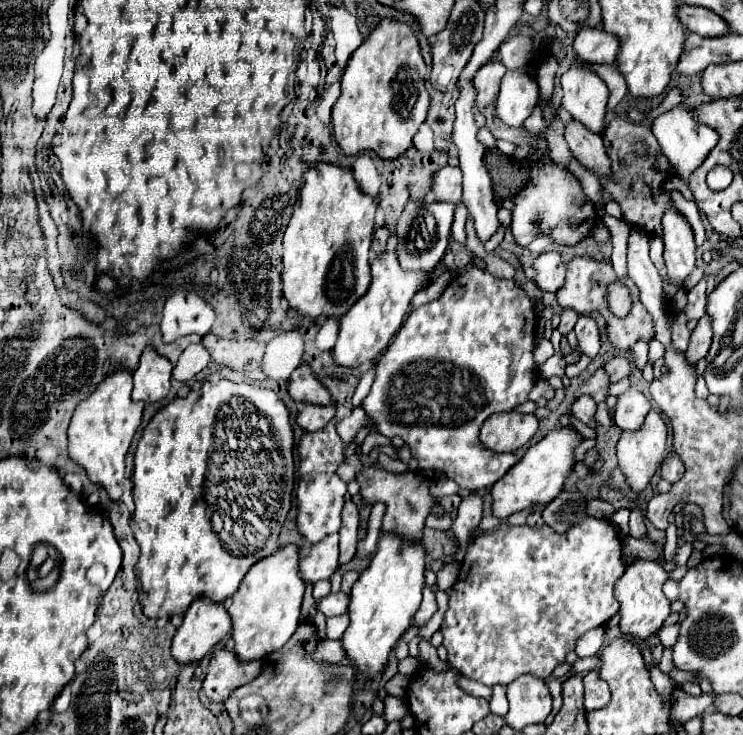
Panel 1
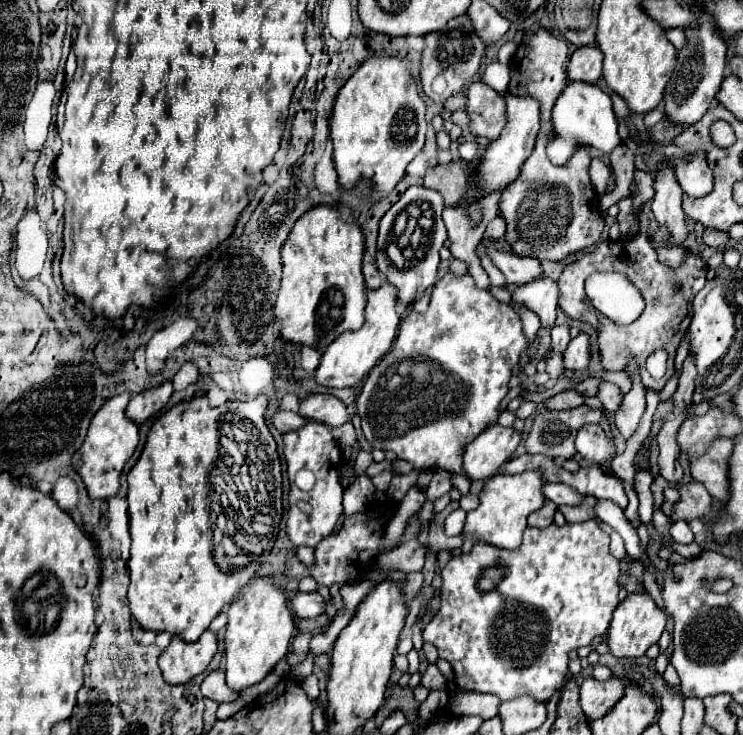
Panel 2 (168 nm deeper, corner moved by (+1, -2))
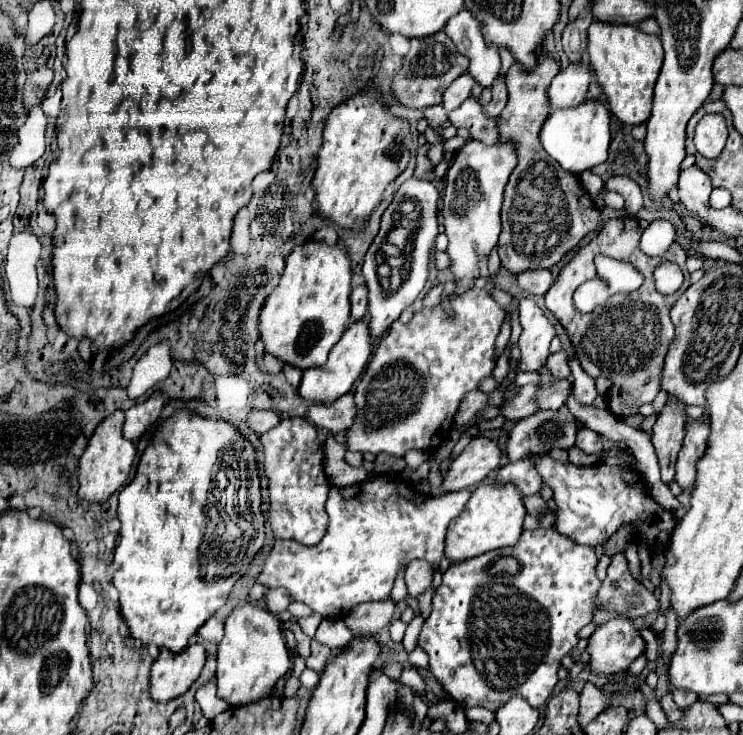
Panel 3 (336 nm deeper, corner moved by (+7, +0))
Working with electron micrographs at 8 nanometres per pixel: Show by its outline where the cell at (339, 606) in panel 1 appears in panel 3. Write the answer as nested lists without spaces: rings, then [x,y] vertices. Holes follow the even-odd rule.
[[[269,589],[267,595],[265,595],[265,607],[273,613],[273,615],[279,615],[283,613],[291,603],[291,597],[285,589]]]

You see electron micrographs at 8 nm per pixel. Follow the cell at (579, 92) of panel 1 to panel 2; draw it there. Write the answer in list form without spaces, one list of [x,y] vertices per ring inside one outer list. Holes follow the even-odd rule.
[[[571,81],[557,99],[553,107],[553,127],[557,139],[547,147],[547,155],[555,165],[563,165],[577,145],[593,145],[603,155],[609,155],[621,143],[609,95],[603,93],[597,85],[587,85],[583,81]]]

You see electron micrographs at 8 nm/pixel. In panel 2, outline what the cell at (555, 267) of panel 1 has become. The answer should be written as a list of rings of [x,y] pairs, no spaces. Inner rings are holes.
[[[543,273],[539,281],[529,281],[527,285],[521,285],[513,293],[513,301],[525,303],[531,311],[535,311],[541,317],[543,327],[549,327],[555,323],[557,313],[557,301],[559,301],[559,285],[555,279]]]

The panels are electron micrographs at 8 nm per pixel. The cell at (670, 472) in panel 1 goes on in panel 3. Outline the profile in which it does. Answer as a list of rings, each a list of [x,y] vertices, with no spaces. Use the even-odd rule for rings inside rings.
[[[671,399],[667,401],[663,413],[659,415],[651,435],[655,453],[659,457],[663,483],[673,481],[675,477],[675,459],[677,459],[677,451],[681,447],[683,435],[685,435],[685,407],[681,407]]]

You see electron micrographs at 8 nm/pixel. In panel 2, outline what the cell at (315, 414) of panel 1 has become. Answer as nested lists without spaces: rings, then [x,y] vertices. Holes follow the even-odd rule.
[[[277,411],[273,415],[273,425],[281,433],[287,433],[287,431],[295,431],[295,429],[301,429],[303,425],[307,425],[307,419],[301,417],[299,413],[293,413],[293,411]]]

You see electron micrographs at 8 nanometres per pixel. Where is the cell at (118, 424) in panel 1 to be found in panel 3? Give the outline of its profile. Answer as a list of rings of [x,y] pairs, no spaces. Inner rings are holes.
[[[115,411],[113,415],[109,415],[93,433],[93,437],[89,439],[89,445],[81,457],[79,463],[79,497],[83,501],[91,501],[91,503],[103,503],[107,501],[119,487],[125,485],[129,473],[131,473],[131,465],[135,459],[135,445],[129,443],[121,429],[125,423],[125,413],[123,411]]]

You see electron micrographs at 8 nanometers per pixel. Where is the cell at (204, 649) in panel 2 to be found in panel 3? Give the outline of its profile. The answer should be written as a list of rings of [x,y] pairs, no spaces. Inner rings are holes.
[[[199,643],[189,645],[181,653],[171,653],[161,649],[161,655],[151,667],[151,699],[157,703],[167,703],[183,695],[191,683],[199,677],[205,665],[205,649]]]

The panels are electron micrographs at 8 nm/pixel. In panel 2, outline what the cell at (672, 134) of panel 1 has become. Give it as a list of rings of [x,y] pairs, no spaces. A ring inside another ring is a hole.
[[[695,151],[689,161],[669,159],[669,163],[673,165],[677,183],[689,197],[703,197],[713,188],[713,175],[703,151]]]

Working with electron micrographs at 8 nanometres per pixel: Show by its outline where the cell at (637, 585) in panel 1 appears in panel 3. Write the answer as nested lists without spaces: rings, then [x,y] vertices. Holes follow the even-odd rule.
[[[615,617],[603,627],[597,627],[589,637],[589,669],[597,675],[627,671],[643,649],[645,641],[633,623],[629,619]]]

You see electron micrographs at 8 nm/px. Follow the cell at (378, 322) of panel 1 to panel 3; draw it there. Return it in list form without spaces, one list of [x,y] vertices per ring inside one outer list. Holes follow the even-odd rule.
[[[357,321],[351,323],[345,329],[345,335],[341,337],[341,341],[337,341],[333,345],[333,351],[329,351],[329,359],[323,367],[313,367],[303,371],[303,379],[299,385],[299,395],[303,399],[309,399],[313,403],[321,403],[321,405],[329,405],[335,403],[341,395],[349,393],[349,389],[353,387],[353,383],[361,377],[369,357],[371,357],[371,347],[373,347],[373,337],[369,335],[369,327],[367,321]]]

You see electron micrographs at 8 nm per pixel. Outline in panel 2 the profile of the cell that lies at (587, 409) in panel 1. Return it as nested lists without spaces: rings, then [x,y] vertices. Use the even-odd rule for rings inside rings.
[[[585,423],[581,429],[579,429],[579,435],[577,435],[577,441],[575,441],[575,447],[577,451],[587,459],[587,461],[593,461],[593,463],[603,463],[607,461],[609,457],[615,457],[615,449],[613,445],[607,441],[603,429],[595,423]]]

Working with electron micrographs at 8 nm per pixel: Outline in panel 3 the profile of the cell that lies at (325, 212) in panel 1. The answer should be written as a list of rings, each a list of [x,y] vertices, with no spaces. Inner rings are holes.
[[[313,239],[299,243],[287,257],[277,289],[265,299],[259,311],[257,329],[265,353],[303,371],[321,367],[327,361],[329,349],[341,339],[349,325],[349,291],[351,261],[343,247]]]

